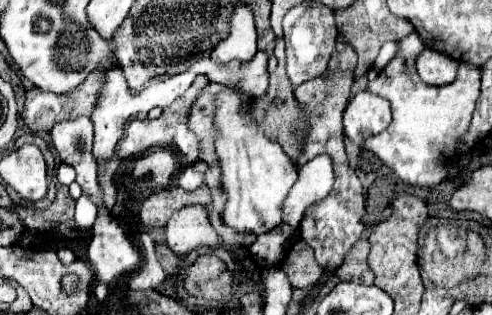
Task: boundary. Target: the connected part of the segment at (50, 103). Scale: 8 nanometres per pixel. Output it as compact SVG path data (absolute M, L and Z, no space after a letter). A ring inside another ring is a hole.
M104 68L92 72L84 84L80 84L76 90L68 94L52 94L44 92L40 88L32 88L26 92L26 112L22 110L22 120L26 116L26 126L32 132L38 130L52 130L54 124L78 116L92 116L94 102L98 96L98 90L104 82Z

